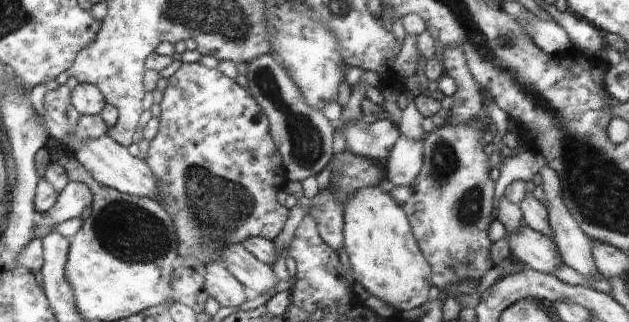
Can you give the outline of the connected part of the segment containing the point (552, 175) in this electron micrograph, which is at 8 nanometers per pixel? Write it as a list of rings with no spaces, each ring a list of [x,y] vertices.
[[[545,166],[540,170],[537,181],[541,182],[545,193],[548,221],[553,229],[554,242],[563,264],[567,264],[567,266],[570,266],[573,270],[579,272],[579,274],[583,274],[586,278],[599,273],[592,257],[591,238],[585,236],[585,233],[581,230],[579,224],[577,224],[576,218],[569,212],[562,197],[562,186],[559,175],[553,168]]]

